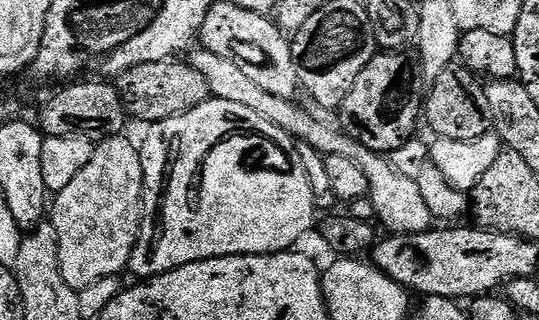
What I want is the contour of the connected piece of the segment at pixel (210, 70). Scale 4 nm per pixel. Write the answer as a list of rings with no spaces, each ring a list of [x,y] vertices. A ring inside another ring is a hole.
[[[200,46],[194,47],[188,53],[187,63],[195,70],[199,70],[199,74],[203,74],[210,93],[216,99],[239,102],[239,106],[247,106],[247,110],[255,110],[255,114],[267,118],[267,122],[282,128],[294,141],[307,142],[324,157],[343,154],[343,158],[351,158],[351,162],[355,162],[355,166],[359,166],[359,170],[365,175],[369,187],[367,199],[373,207],[376,223],[378,225],[381,223],[383,227],[389,228],[385,230],[393,234],[404,234],[427,232],[434,227],[435,218],[431,214],[431,210],[427,210],[427,202],[423,202],[423,194],[419,194],[416,179],[412,175],[400,176],[385,161],[388,159],[382,153],[372,152],[369,148],[352,140],[350,136],[346,136],[334,125],[333,129],[331,125],[316,120],[311,113],[304,112],[297,102],[275,98],[275,94],[267,94],[267,90],[262,90],[257,83],[251,82],[251,78],[247,78],[247,74],[243,74],[243,70],[239,70],[239,66],[235,66],[235,62],[229,61],[228,58],[219,58],[219,54],[211,54],[211,50]]]

